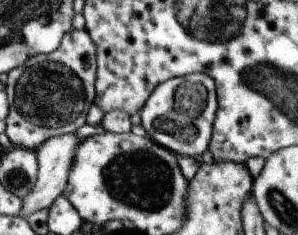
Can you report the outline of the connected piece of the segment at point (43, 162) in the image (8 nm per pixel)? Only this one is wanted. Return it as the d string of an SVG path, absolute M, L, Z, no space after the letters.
M64 133L50 137L34 150L37 175L30 192L20 199L19 217L24 219L32 212L48 208L57 196L62 195L78 141L73 133Z

